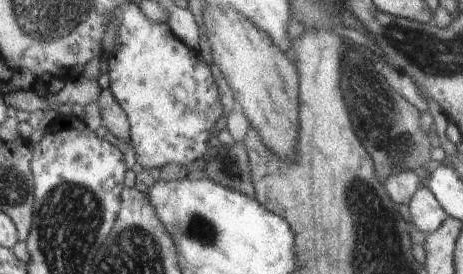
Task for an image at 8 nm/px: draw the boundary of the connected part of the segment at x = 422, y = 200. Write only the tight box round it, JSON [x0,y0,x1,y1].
[408,188,447,234]

